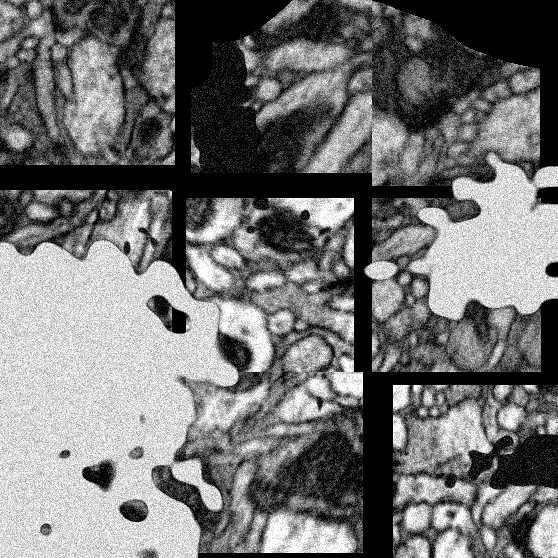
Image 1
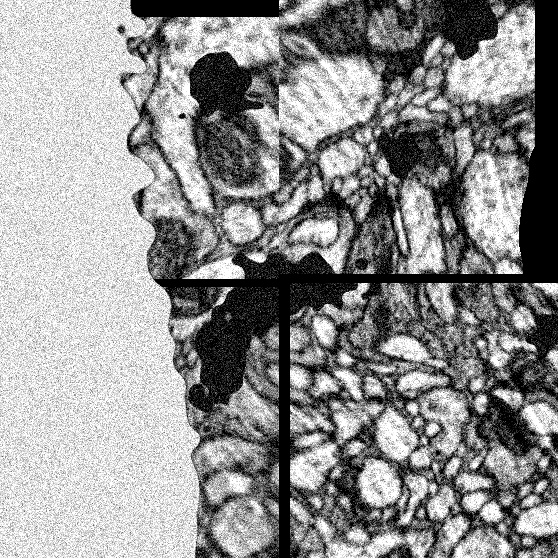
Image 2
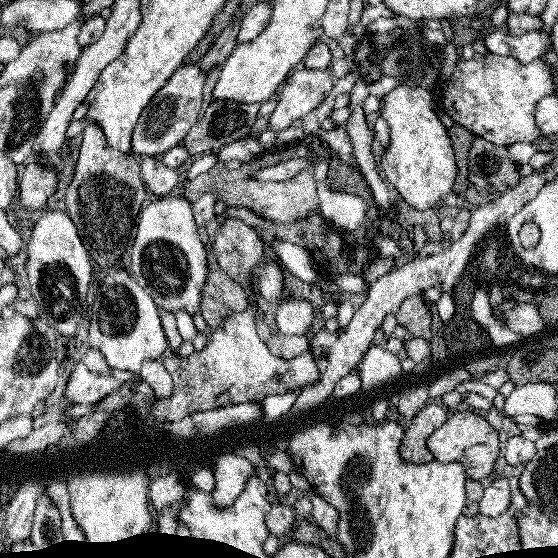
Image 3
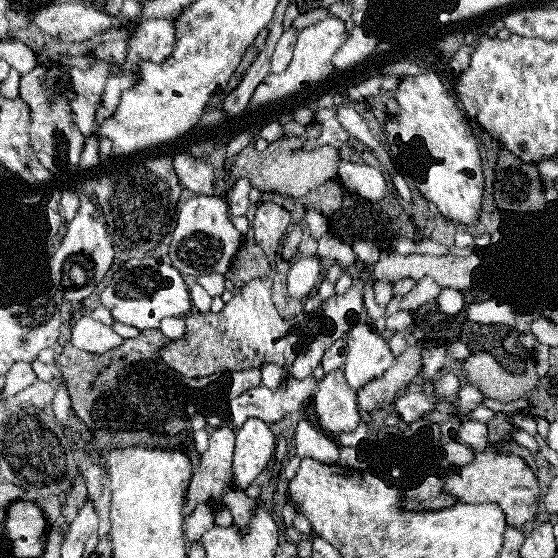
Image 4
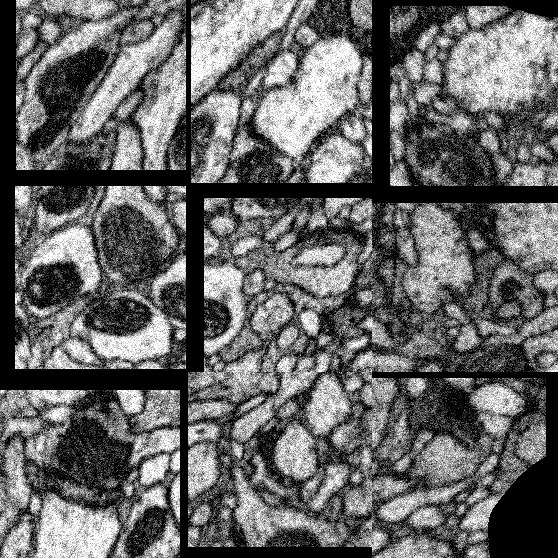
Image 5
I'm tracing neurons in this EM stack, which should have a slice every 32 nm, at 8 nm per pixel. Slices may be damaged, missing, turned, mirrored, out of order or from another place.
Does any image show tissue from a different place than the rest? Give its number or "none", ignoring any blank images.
none

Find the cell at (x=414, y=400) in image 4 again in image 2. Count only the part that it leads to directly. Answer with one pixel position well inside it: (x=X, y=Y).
(x=464, y=482)

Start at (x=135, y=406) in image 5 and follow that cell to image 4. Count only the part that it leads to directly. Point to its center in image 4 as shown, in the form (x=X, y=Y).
(x=172, y=328)

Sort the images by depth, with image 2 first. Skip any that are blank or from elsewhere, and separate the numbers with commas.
2, 5, 1, 3, 4

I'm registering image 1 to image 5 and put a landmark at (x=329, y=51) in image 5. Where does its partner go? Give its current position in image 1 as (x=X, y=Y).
(x=373, y=124)

